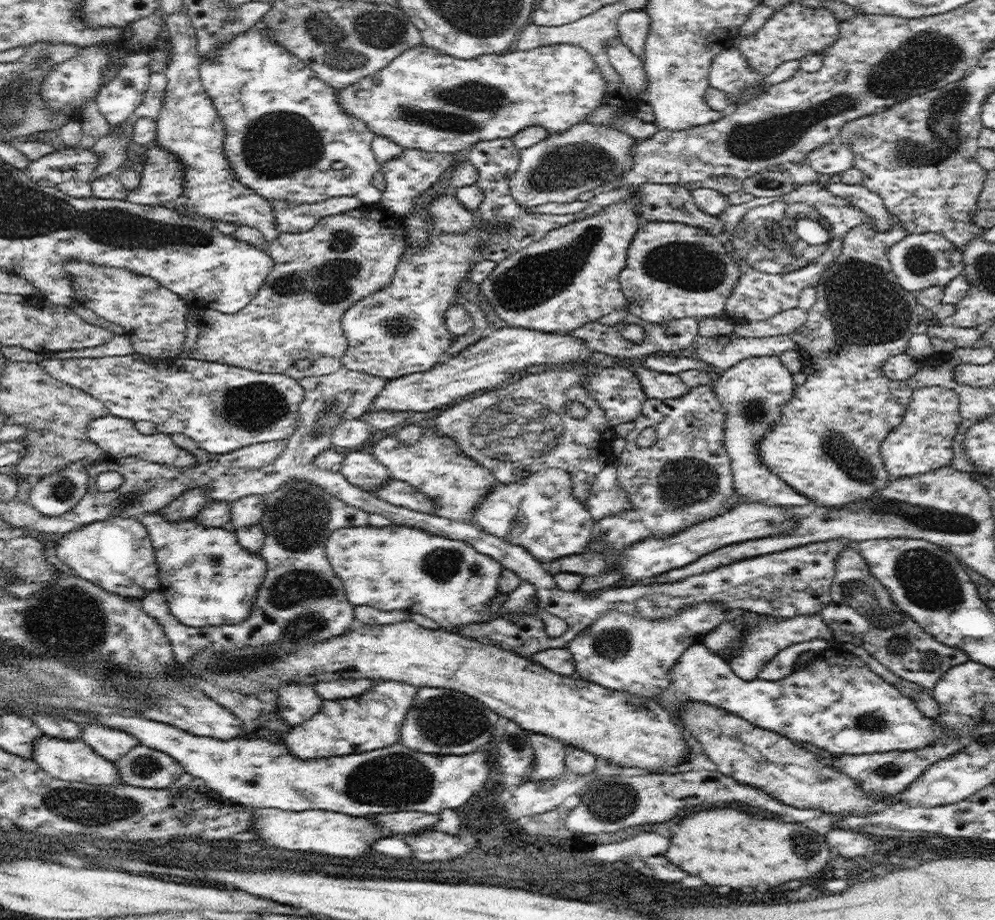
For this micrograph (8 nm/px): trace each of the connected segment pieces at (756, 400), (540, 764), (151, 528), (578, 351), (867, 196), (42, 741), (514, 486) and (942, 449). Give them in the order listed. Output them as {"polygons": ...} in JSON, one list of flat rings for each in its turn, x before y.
{"polygons":[[[762,355,741,360,738,364,728,370,719,370,719,377,713,381,713,389,720,401,721,407,725,410,725,445,731,458,732,480,734,480,734,492,748,498,749,502,764,503,766,505,778,505,780,507,799,507,812,502,808,497,794,491,784,480,763,464,759,457,757,444,759,440,773,427,782,416,783,406,792,398,796,383,792,379,792,373,786,370,779,356]],[[530,732,528,737,535,757,531,775,522,782,558,778,566,770,566,744,561,740,534,732]],[[158,512,140,518,155,550,160,590,165,592,171,614,186,626,240,624,252,614,267,566,261,553,240,547,232,528,208,527,196,519,170,522]],[[508,326,491,330,488,336,481,338,468,345,464,350,457,352,455,355,444,363,438,363,436,367,424,372,412,373,406,376,401,376,397,379,387,381,382,392,372,402,371,409,374,411,391,410,391,411,408,411,428,412,434,408,446,407,452,400,456,398,465,398,469,394,474,394,476,390,492,390,496,384,500,384,508,377,512,377,518,372,522,372,524,368,530,366,568,366,569,362,577,362,577,360,586,360,590,356,589,348,581,338,576,338,568,332,542,332,533,328,522,328,518,326]],[[840,181,828,185,827,189,836,196,848,199,854,206,863,210,868,217,874,219,875,229,878,232,886,232,891,227,894,217,884,206,878,193,866,188,866,185,851,185]],[[42,735,33,746,31,758,38,763,52,778,59,778,71,783,86,783,94,786,125,785,121,780,116,765,100,756,94,749,80,739,63,739]],[[540,469,522,481,496,482,484,498,472,512,472,523,500,540,522,546,545,565,563,556,580,554,596,537,596,522,585,504,574,497,567,470]],[[937,384,914,389,902,422,886,436,879,448,889,480,910,478,950,465,953,459,952,443,960,424,959,400,954,389]]]}

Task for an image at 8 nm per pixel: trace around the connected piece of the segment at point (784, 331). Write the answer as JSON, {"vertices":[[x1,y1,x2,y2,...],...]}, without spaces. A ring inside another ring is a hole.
{"vertices":[[796,307,760,322,735,323,733,333,746,338,789,335,806,322,807,311]]}

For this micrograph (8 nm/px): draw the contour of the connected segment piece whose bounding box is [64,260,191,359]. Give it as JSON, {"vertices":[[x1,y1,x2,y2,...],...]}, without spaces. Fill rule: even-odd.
{"vertices":[[71,260,65,264,64,272,73,282,76,302,122,326,123,333,132,341,134,353,158,359,181,356,186,338,186,316,191,306,175,292,150,279,150,276,138,275,127,268]]}

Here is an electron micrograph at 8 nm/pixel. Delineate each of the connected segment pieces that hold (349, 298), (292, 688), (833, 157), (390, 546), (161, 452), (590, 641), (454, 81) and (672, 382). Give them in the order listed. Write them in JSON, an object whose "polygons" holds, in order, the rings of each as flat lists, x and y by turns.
{"polygons":[[[373,203,368,205,368,207,361,205,354,210,343,212,342,214,324,216,318,220,308,232,286,232,281,234,272,241,272,244,270,244,268,248,267,253,274,261,274,266,272,267,272,272,270,272,270,275,266,278,265,283,260,287,258,294,255,294,253,300,250,300,241,311,235,312,234,314,226,314,214,309,205,309,202,316,198,317,199,323,197,326,199,328,199,333,197,335,195,347,187,356,195,358,196,360,219,362,220,364,247,368,254,372,264,373,283,373,285,370,288,370,288,368,292,368,296,360,301,358,308,358,313,362,318,360,318,358,322,358,322,356,334,356,341,359,349,345,348,339,341,327,341,318,354,303,364,299,365,296,373,295,375,292,380,291,381,288,387,287,393,280,398,263,407,245,408,236,404,223,405,219,405,216,394,214,379,205,379,203]],[[290,681,280,684,276,690,279,694,277,713,288,723,289,730,311,719,323,703,315,685]],[[837,136,828,144,809,152,805,162,820,174,839,174,852,168,853,158,851,146,842,144]],[[394,523,380,528,373,527,370,524,360,527,348,527,338,529,337,531,332,532,331,535,332,536,330,536,325,546,325,553,330,564,333,566,334,572,342,579,347,599,352,605,371,606,384,612,402,610,402,612,407,612,412,615,423,615,426,618,432,618,434,622,438,622,440,628,452,632,459,632,465,624,470,624,471,622,492,620,489,604,499,591,499,578,504,568,497,560,494,560,487,554,478,552,476,549,472,548,470,544,466,544,466,542,462,542,462,540,450,540,442,536,434,536,433,534,416,527,400,526,395,525]],[[108,414,89,422,87,435,95,442,103,452,113,458,123,456,137,456,142,460,148,460,156,464,173,464,174,466,195,466,198,463,196,457,186,449,180,448,171,435,164,433,142,434,136,427,135,421]],[[712,601,697,602,672,617,654,620,610,610,575,636,566,648,574,659,578,678,610,690,626,690,649,698,666,691,672,684,666,677,668,670,673,668,689,646,702,643,706,634,724,620,724,608]],[[572,44,483,54,469,60,449,56,431,46,418,45,396,56,382,71,339,89,337,101,350,116,365,122,375,136,386,137,403,149,455,153,480,141,512,138,530,126,542,126,549,135,568,132,575,124,586,121,585,118,604,102,605,78,591,54]],[[645,366,631,367,639,378,648,399,671,399,684,396,691,388,678,375,656,372]]]}

